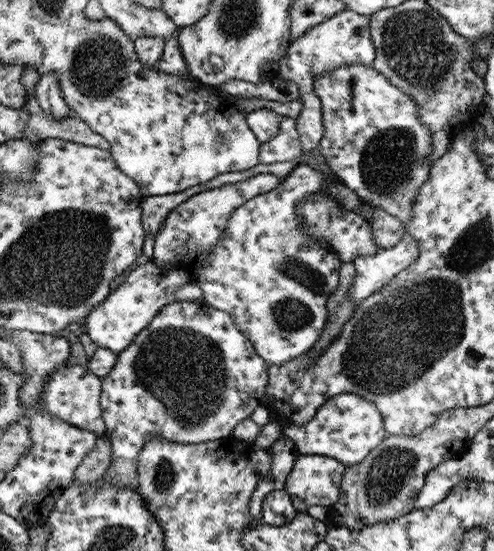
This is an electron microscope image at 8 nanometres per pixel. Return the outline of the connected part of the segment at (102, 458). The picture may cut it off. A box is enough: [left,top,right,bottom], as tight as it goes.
[72,434,112,485]

